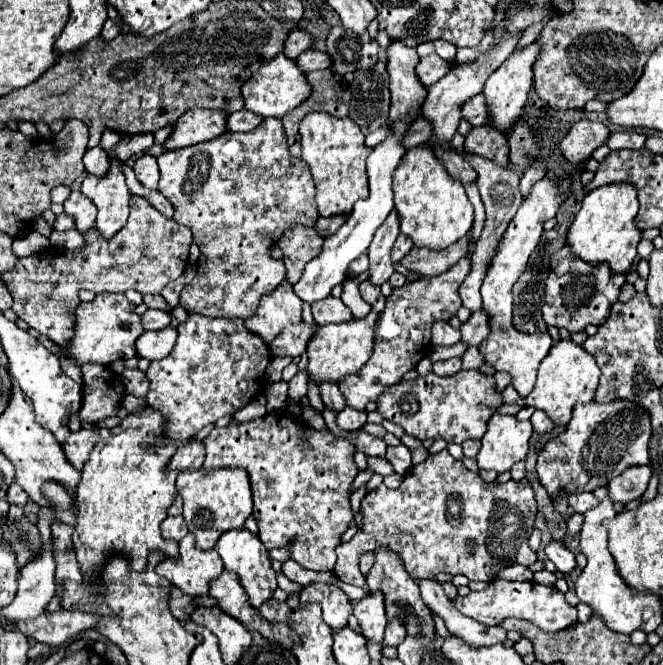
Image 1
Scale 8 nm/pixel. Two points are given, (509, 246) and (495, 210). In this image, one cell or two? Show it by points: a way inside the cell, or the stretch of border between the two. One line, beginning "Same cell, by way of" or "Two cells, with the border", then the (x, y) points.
Two cells, with the border (480, 292), (484, 277), (486, 276), (488, 263), (490, 263), (491, 258), (495, 255), (502, 235), (506, 232), (514, 215), (518, 212), (523, 198)

